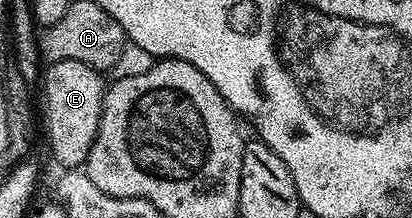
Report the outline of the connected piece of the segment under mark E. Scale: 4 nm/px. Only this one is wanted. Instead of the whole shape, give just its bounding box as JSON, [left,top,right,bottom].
[45,62,106,170]

